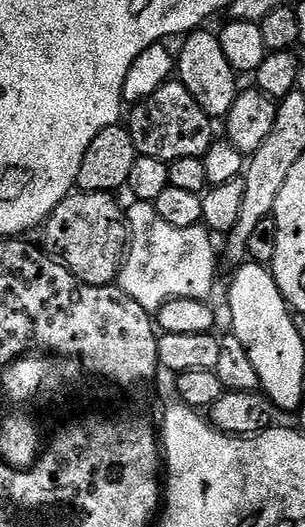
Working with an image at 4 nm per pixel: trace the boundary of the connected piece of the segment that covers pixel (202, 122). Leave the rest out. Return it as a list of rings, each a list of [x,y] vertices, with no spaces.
[[[171,79],[158,87],[145,101],[131,106],[132,114],[127,114],[126,127],[134,139],[134,147],[141,157],[162,159],[169,163],[178,159],[191,157],[203,158],[204,153],[212,145],[213,118],[198,107],[198,99],[186,91],[186,87],[178,79]]]

